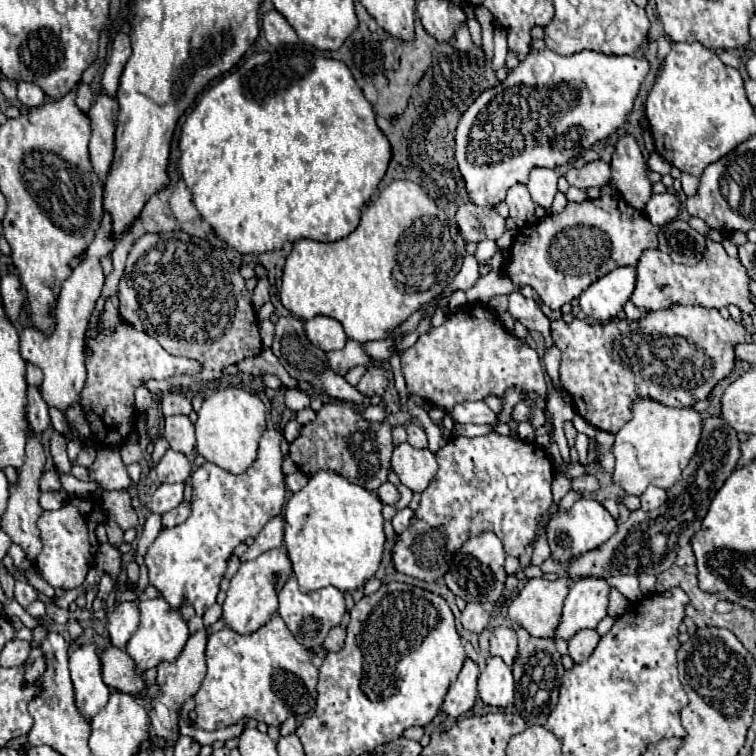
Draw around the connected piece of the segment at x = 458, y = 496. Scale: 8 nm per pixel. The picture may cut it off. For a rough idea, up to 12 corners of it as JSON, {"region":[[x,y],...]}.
{"region":[[534,442],[436,452],[394,568],[438,580],[468,536],[520,556],[552,506]]}

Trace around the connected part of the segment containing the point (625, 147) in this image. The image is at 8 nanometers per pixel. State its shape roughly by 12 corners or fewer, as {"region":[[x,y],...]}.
{"region":[[630,132],[612,154],[612,184],[644,210],[652,196],[646,158]]}

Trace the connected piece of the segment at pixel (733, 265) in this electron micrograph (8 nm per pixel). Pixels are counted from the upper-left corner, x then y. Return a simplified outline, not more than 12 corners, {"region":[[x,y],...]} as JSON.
{"region":[[706,238],[694,266],[644,250],[632,302],[750,312],[748,274]]}

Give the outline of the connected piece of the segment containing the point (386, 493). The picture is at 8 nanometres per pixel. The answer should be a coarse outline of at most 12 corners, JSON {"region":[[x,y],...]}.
{"region":[[392,482],[378,488],[384,504],[398,502],[400,492]]}

